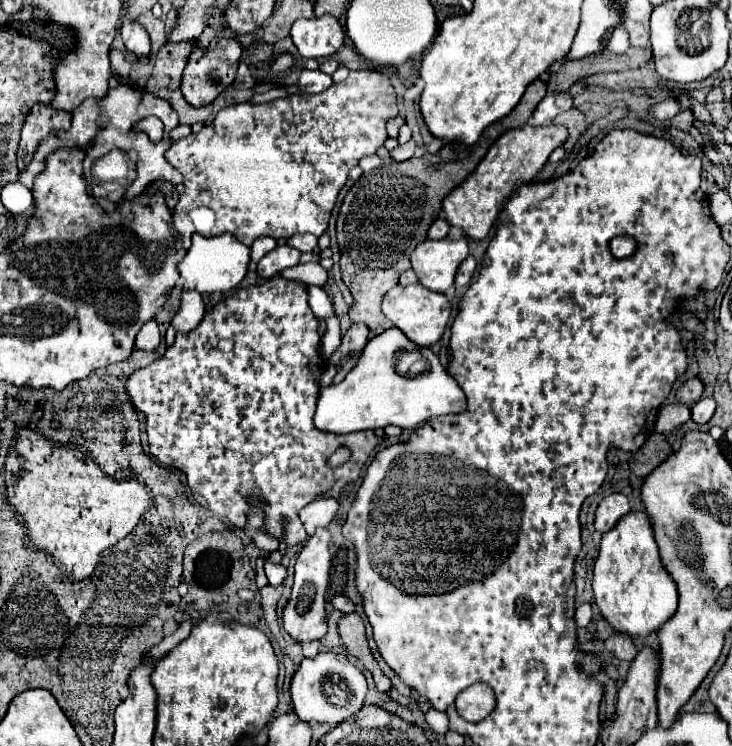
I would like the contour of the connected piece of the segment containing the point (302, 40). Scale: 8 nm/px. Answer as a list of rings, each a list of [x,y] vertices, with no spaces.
[[[331,14],[321,18],[297,20],[291,28],[293,44],[303,58],[327,58],[333,56],[345,38],[345,30]]]

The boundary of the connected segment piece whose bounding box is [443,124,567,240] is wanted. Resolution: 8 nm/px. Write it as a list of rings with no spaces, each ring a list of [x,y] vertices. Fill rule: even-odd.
[[[523,126],[523,128],[515,128],[505,132],[485,154],[485,158],[479,162],[479,166],[475,168],[475,172],[459,186],[455,188],[445,200],[443,200],[443,210],[445,210],[445,218],[451,226],[461,228],[469,238],[473,240],[483,240],[499,210],[505,204],[505,198],[511,198],[515,188],[521,184],[521,178],[535,178],[537,172],[543,168],[543,164],[547,162],[549,154],[561,146],[567,140],[567,128],[563,126]],[[465,192],[473,192],[471,198],[465,198]]]

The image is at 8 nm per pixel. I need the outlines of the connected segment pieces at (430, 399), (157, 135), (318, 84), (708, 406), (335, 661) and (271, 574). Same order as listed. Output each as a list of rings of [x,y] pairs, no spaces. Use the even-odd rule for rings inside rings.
[[[389,328],[383,334],[373,336],[359,362],[349,370],[343,382],[319,390],[317,412],[313,424],[317,430],[333,434],[351,434],[357,430],[375,430],[395,424],[399,428],[417,428],[425,424],[431,416],[457,414],[467,408],[465,394],[449,372],[441,366],[439,358],[429,348],[419,348],[413,344],[399,328]],[[399,350],[419,350],[427,360],[429,368],[417,378],[403,378],[395,372]]]
[[[155,116],[145,118],[139,124],[135,124],[135,132],[145,132],[151,142],[159,142],[163,136],[163,122]]]
[[[303,70],[301,72],[301,78],[297,82],[299,90],[301,92],[307,92],[307,94],[317,94],[317,92],[323,92],[327,90],[329,86],[333,84],[331,76],[319,72],[319,70]]]
[[[701,398],[691,406],[691,418],[697,424],[707,424],[715,412],[715,400],[713,398]]]
[[[321,652],[315,658],[305,658],[297,672],[291,678],[291,700],[295,714],[303,722],[319,722],[319,724],[331,724],[337,726],[351,716],[355,716],[367,694],[367,680],[363,672],[349,662],[347,656],[333,654],[333,652]]]
[[[267,560],[267,562],[265,562],[265,574],[267,574],[271,586],[281,586],[283,580],[285,580],[287,570],[285,570],[285,566],[281,566],[281,564],[273,564],[271,560]]]

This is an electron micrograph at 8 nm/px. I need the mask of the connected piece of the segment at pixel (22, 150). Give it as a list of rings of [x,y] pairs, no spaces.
[[[35,104],[35,108],[31,108],[31,112],[27,114],[25,126],[21,130],[21,144],[17,152],[19,170],[23,170],[25,164],[31,160],[41,138],[45,138],[53,128],[69,128],[69,126],[71,126],[69,112],[55,110],[51,104]]]

